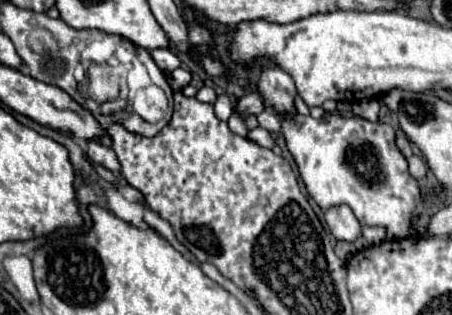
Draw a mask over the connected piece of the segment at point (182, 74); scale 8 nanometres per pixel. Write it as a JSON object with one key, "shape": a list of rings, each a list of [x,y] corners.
{"shape":[[[178,68],[170,74],[170,86],[172,90],[182,90],[186,84],[190,82],[190,72],[186,72],[184,68]]]}

